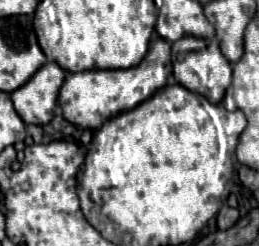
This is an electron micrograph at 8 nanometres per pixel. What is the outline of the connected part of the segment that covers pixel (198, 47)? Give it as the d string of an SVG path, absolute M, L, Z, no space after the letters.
M180 38L172 44L172 74L178 84L184 88L190 88L190 92L198 92L200 96L206 96L212 104L218 104L224 98L226 88L232 80L232 68L230 62L222 56L218 48L218 40L202 40L202 38Z

